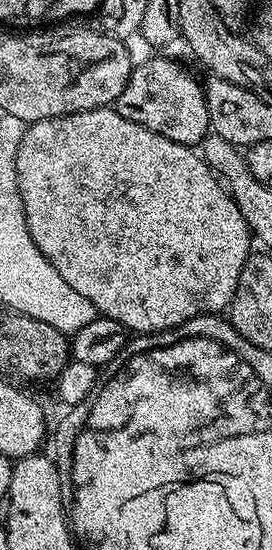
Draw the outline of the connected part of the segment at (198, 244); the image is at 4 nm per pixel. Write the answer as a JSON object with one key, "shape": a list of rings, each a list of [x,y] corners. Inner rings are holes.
{"shape":[[[99,107],[93,111],[63,115],[57,119],[43,119],[31,124],[25,130],[20,142],[18,157],[16,158],[16,176],[18,177],[18,189],[20,190],[22,205],[24,206],[26,225],[28,226],[30,237],[34,237],[34,245],[42,253],[42,257],[46,257],[46,261],[50,261],[50,265],[54,265],[54,269],[58,269],[58,274],[78,293],[82,293],[82,297],[86,297],[86,301],[90,301],[90,305],[94,305],[97,312],[103,318],[118,321],[132,333],[151,333],[153,331],[169,331],[171,327],[182,325],[199,315],[214,315],[232,306],[232,298],[238,289],[238,277],[242,277],[242,265],[246,265],[248,256],[253,254],[254,240],[252,232],[249,231],[246,221],[242,217],[242,213],[238,213],[238,205],[232,200],[231,195],[228,194],[223,182],[208,168],[207,163],[204,162],[203,154],[199,150],[182,145],[178,141],[170,141],[142,125],[134,125],[134,121],[126,121],[126,117],[122,117],[112,107]]]}

